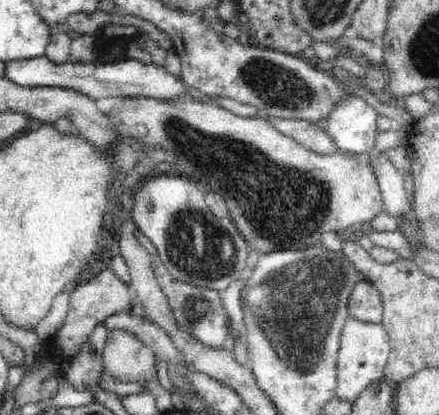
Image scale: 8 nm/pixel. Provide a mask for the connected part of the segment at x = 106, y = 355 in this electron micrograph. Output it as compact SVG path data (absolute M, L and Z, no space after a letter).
M125 329L107 334L103 349L103 371L119 383L151 381L157 376L154 351Z

